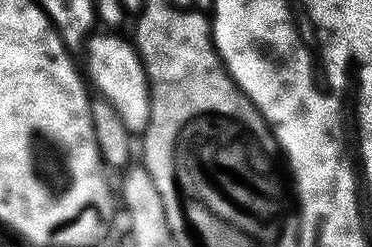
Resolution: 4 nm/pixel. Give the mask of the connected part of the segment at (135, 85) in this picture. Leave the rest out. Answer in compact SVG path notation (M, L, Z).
M105 34L109 36L93 36L88 37L89 45L85 48L85 68L87 80L94 89L98 88L100 99L109 101L109 105L117 111L121 121L129 127L130 133L144 133L147 122L149 121L149 82L145 78L145 66L141 62L141 57L137 55L137 49L132 43L129 44L119 37L113 36L117 34Z

